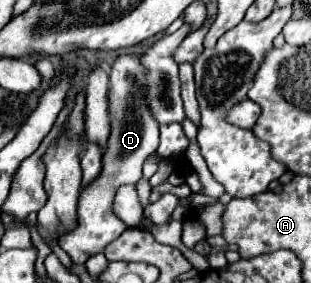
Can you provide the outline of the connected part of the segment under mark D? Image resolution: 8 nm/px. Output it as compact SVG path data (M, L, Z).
M120 54L112 64L108 90L110 136L102 154L102 172L96 180L82 186L78 198L76 228L58 236L60 248L70 254L74 264L84 264L92 254L104 252L106 244L116 240L128 228L112 210L116 190L124 184L136 184L142 178L144 160L158 148L158 122L146 102L146 74L148 72L142 66L142 54Z

